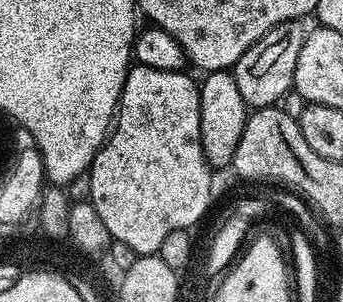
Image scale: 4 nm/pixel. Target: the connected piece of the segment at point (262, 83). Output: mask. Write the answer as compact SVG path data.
M299 20L277 24L269 32L265 32L265 36L261 36L261 40L257 40L257 44L253 44L247 49L245 56L241 56L241 60L235 62L233 73L237 80L237 89L241 91L241 96L247 101L248 107L258 108L282 103L281 100L286 96L287 90L289 94L289 91L294 87L297 56L301 56L303 42L308 35L308 31L303 30L303 25L304 23Z

